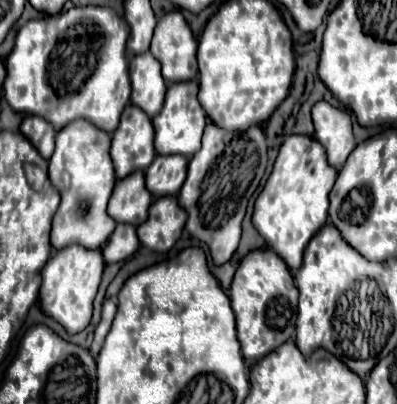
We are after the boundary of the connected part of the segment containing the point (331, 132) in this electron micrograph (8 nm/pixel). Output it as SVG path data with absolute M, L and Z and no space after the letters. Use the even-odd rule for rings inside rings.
M317 102L313 106L315 140L327 150L327 160L335 170L341 170L347 156L355 148L355 138L351 130L351 116L343 110L333 108L329 102Z

